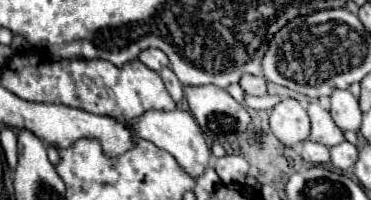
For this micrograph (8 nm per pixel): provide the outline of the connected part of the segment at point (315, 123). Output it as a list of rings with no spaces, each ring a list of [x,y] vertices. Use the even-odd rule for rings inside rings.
[[[309,104],[307,110],[309,110],[309,118],[311,118],[311,136],[309,136],[311,142],[319,142],[319,144],[325,144],[331,148],[345,140],[343,132],[335,126],[329,110],[325,110],[317,104]]]

